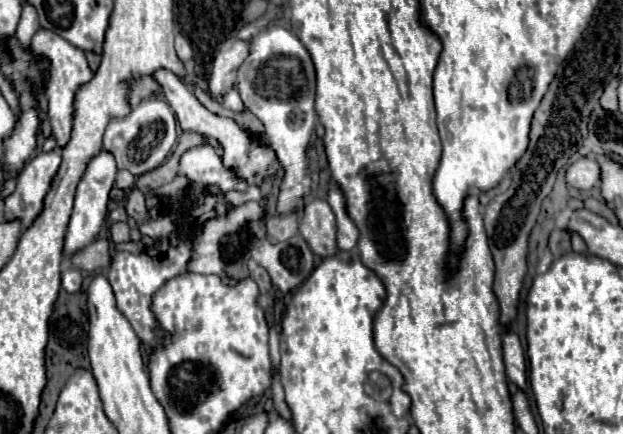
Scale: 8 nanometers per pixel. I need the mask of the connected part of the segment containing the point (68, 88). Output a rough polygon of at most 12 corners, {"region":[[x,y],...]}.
{"region":[[40,28],[30,48],[50,60],[44,92],[58,148],[72,132],[76,90],[92,80],[80,48]]}

